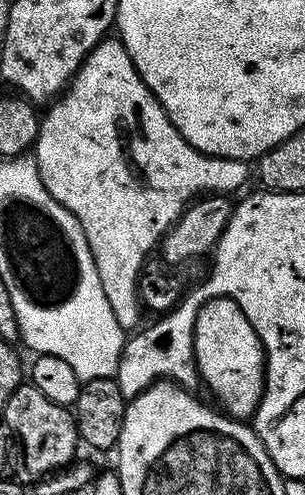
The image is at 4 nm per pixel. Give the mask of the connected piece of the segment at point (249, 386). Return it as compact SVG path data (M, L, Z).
M221 296L205 302L196 315L191 353L198 376L221 399L222 408L242 421L252 418L265 391L265 350L239 305Z

